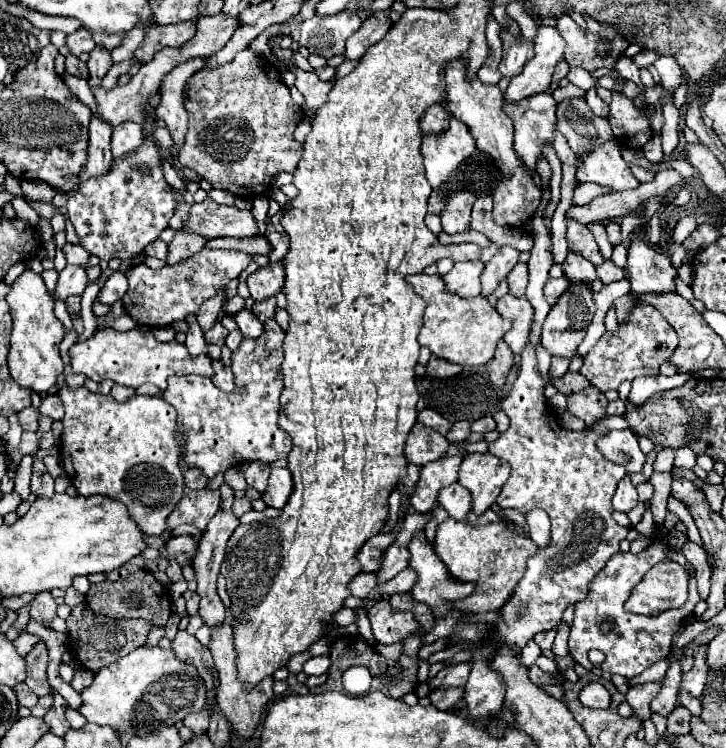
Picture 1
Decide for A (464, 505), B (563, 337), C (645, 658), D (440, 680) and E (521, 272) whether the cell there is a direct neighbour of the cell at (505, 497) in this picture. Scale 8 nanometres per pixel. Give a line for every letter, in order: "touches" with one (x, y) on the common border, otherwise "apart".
A: apart
B: touches (543, 322)
C: touches (595, 575)
D: touches (468, 675)
E: touches (528, 279)

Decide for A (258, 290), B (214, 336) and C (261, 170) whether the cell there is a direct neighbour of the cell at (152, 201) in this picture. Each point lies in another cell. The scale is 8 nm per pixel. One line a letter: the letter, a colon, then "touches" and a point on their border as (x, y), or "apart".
A: apart
B: apart
C: apart

